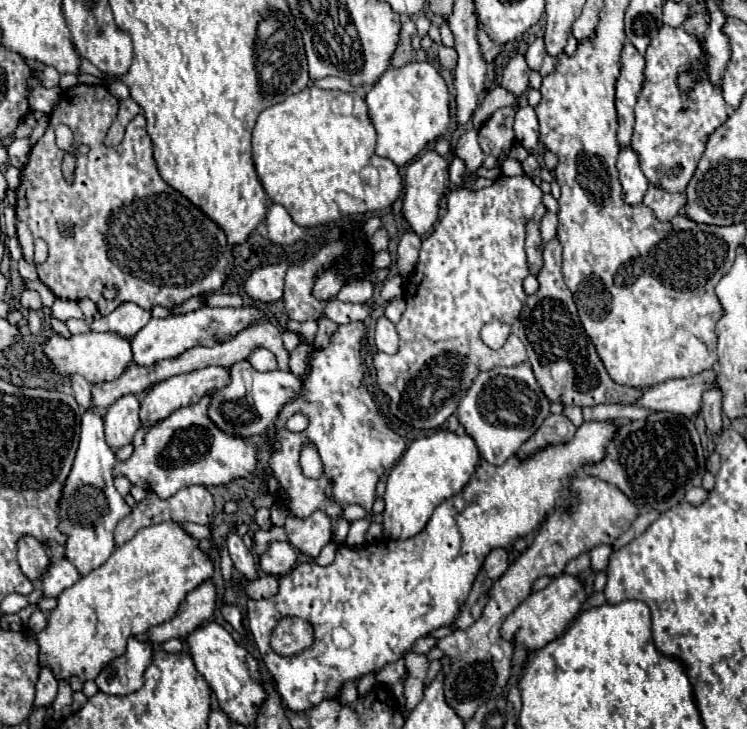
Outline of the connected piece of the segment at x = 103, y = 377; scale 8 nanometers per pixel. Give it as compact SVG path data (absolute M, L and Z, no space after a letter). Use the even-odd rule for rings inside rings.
M89 332L77 334L71 338L63 338L59 334L51 334L51 338L43 346L43 364L57 376L69 378L73 374L81 374L89 384L97 382L111 382L117 380L131 362L131 346L129 340L119 338L117 334L105 332Z

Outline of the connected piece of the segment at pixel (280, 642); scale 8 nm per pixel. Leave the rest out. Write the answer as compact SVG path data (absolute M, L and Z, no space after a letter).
M299 618L281 620L271 638L275 652L285 656L301 652L303 648L307 648L307 644L311 644L311 626Z

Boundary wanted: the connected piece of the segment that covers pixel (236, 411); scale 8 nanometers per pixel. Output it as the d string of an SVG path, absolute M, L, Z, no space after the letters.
M247 360L235 362L231 366L231 384L213 394L209 408L211 420L225 432L235 432L241 436L255 436L267 430L267 422L275 422L280 410L303 394L303 384L291 372L257 372Z

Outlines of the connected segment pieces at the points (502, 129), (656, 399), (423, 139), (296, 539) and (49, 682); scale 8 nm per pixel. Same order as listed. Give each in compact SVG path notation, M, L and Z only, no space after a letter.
M505 106L499 108L479 130L479 146L483 154L493 154L501 156L505 150L511 148L515 142L515 132L513 132L513 118L515 118L517 108L515 106Z
M705 370L703 374L667 380L657 386L641 388L641 398L637 406L665 412L679 412L683 416L695 416L699 412L699 396L703 394L703 380L717 380L713 370Z
M409 62L401 68L385 70L367 90L365 104L379 138L377 156L389 158L397 166L411 162L429 142L443 136L451 120L447 84L429 62Z
M315 510L307 518L297 518L293 514L287 514L283 528L289 536L289 542L295 548L299 548L309 558L315 558L321 552L321 548L331 540L333 522L323 510Z
M45 666L39 674L39 682L37 682L37 698L35 698L35 708L39 706L51 706L51 702L57 696L57 678L55 672Z

